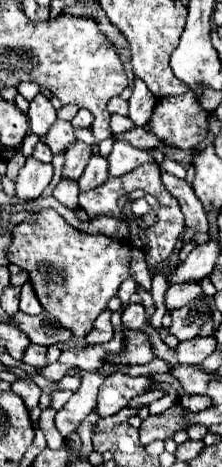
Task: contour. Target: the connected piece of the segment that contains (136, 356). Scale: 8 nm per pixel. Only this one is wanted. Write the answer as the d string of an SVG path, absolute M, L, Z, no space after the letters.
M130 331L126 337L126 353L122 357L114 357L114 363L130 363L130 365L144 365L154 359L154 347L144 331Z

